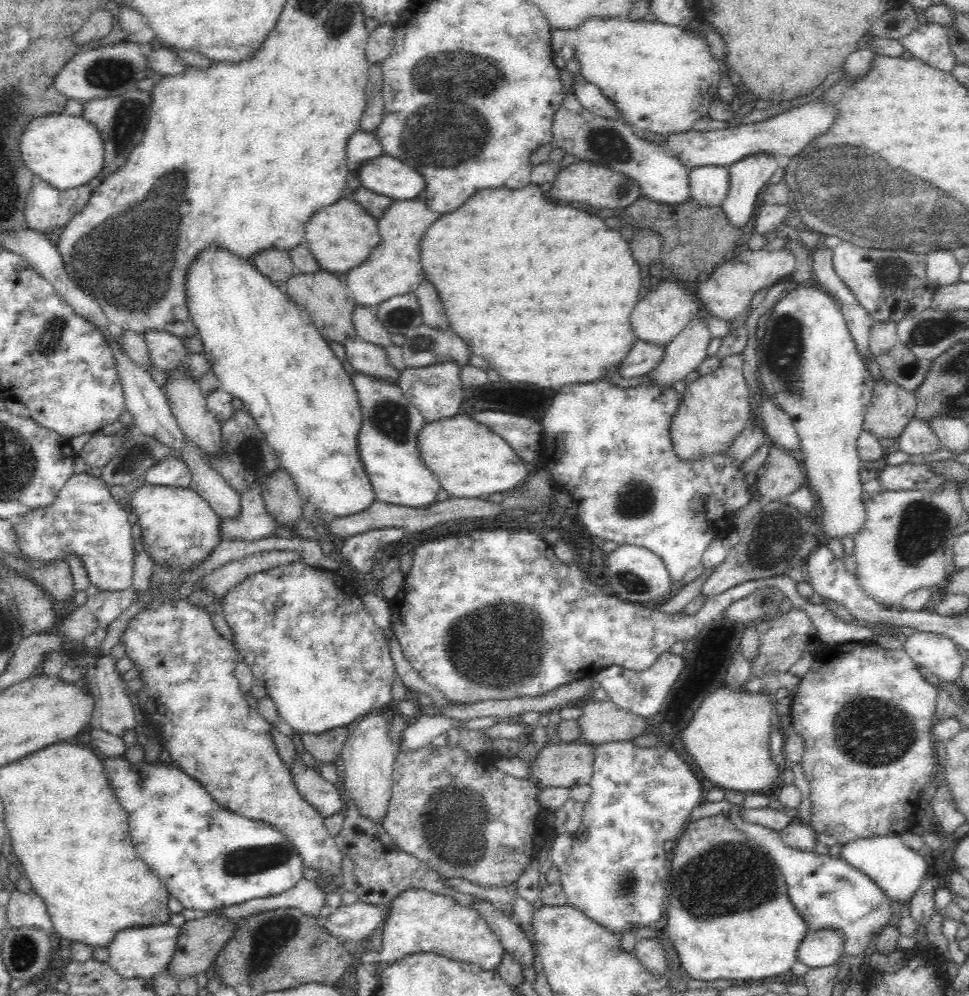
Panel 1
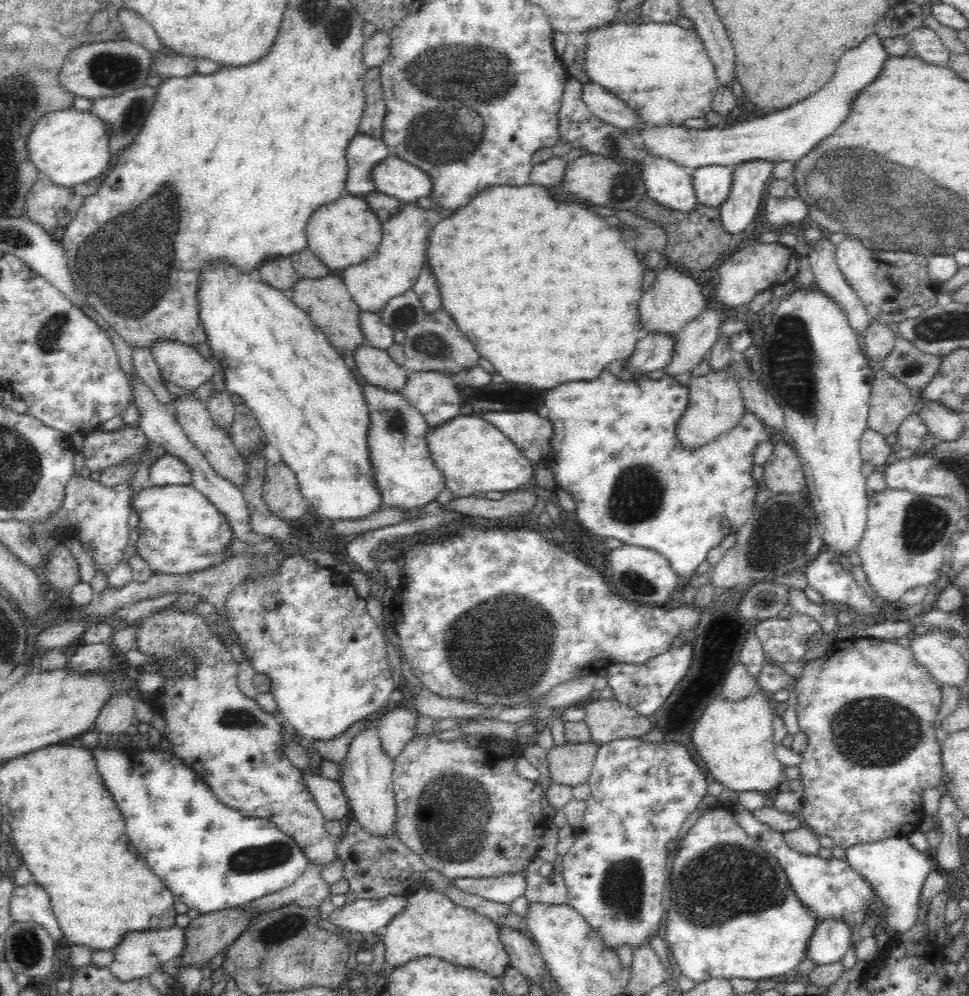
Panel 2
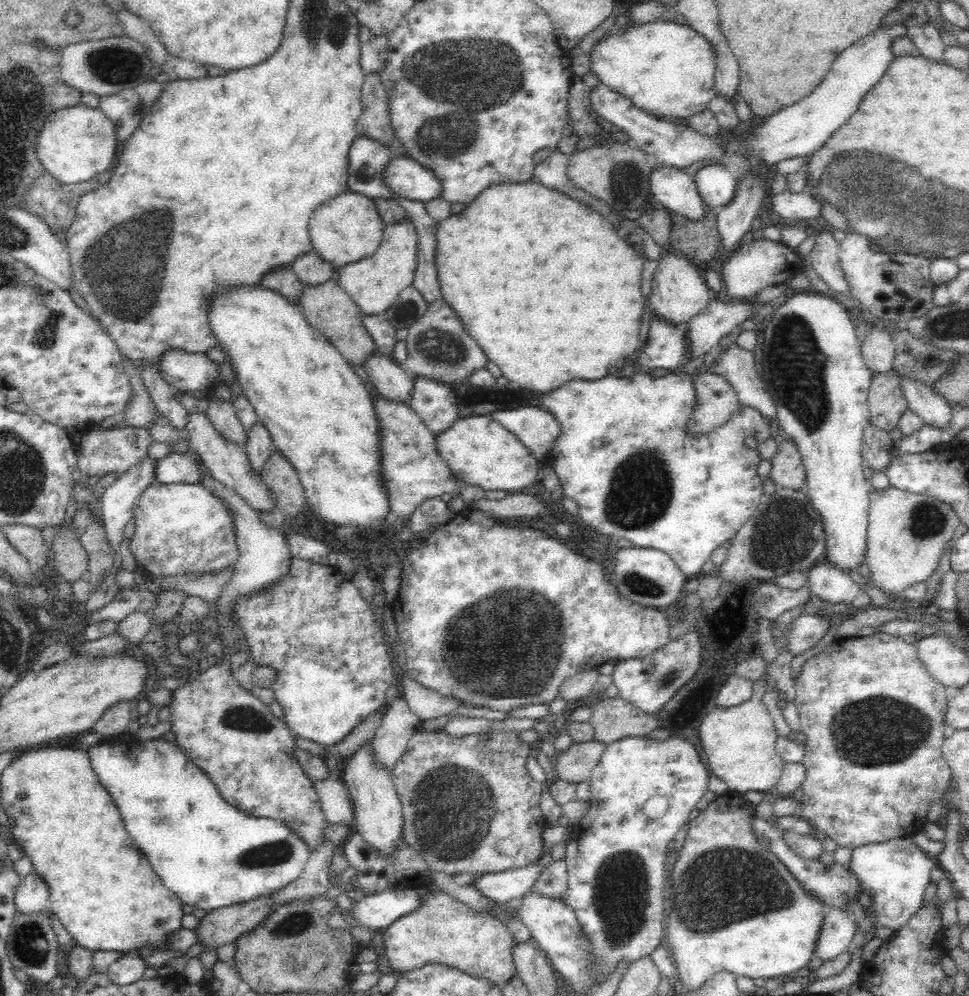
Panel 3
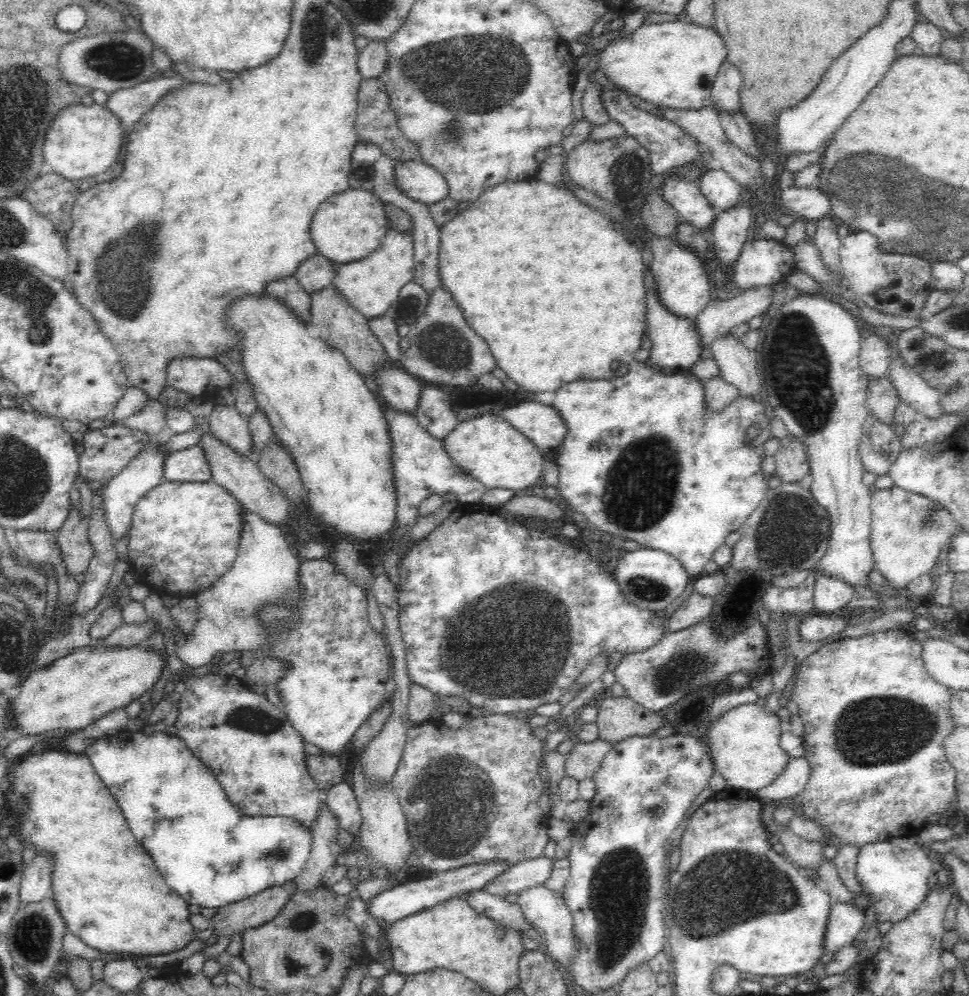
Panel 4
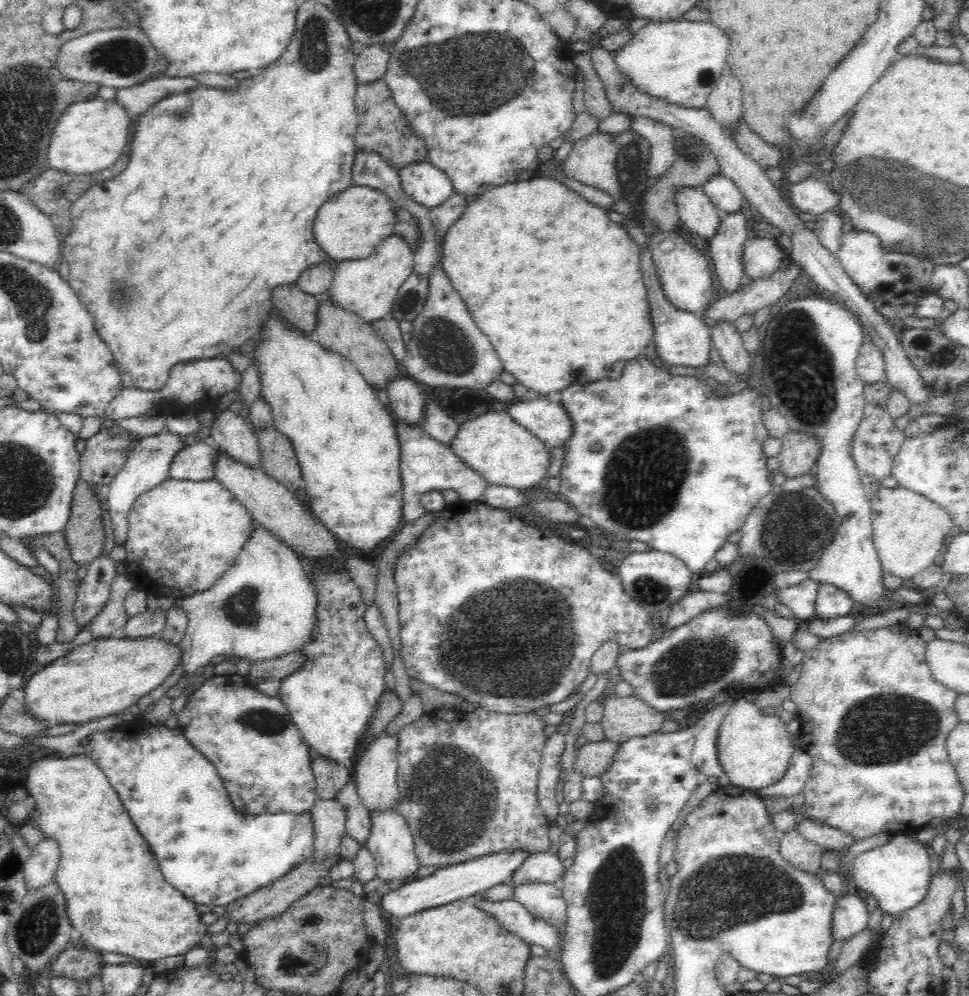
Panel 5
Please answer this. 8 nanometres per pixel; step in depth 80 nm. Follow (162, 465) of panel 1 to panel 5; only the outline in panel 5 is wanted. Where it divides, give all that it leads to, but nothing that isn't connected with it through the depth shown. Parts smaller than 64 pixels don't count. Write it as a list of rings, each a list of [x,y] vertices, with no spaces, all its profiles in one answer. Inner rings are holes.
[[[208,441],[190,444],[174,456],[168,477],[189,481],[214,479],[216,458],[217,450]]]

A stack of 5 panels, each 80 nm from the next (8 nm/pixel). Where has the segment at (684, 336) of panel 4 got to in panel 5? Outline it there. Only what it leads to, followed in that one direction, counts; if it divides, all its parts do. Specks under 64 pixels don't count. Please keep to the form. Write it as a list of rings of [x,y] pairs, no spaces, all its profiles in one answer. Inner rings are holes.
[[[650,248],[641,250],[640,270],[644,274],[644,284],[646,284],[649,306],[650,321],[652,321],[652,340],[655,344],[656,357],[661,360],[663,366],[704,366],[710,362],[708,352],[712,347],[711,331],[704,325],[701,314],[690,313],[674,308],[666,295],[662,292],[656,269],[652,262]]]

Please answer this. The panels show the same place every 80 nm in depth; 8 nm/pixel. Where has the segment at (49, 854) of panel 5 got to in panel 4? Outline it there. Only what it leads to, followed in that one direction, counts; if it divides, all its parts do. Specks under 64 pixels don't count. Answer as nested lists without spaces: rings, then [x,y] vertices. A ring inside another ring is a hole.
[[[36,855],[33,862],[25,867],[19,889],[21,905],[42,902],[52,896],[52,868],[53,858],[48,855]]]

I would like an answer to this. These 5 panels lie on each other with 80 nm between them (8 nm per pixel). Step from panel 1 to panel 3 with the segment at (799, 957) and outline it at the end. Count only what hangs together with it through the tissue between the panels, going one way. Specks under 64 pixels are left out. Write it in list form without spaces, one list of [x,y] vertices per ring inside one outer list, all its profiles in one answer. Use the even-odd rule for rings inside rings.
[[[834,908],[827,909],[814,954],[823,962],[839,957],[847,951],[856,932],[851,914]]]

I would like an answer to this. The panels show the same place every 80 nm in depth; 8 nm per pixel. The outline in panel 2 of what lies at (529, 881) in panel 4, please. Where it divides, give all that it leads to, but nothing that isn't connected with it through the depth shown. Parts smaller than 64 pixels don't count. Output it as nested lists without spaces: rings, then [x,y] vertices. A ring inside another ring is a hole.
[[[512,874],[502,878],[458,878],[452,885],[463,892],[510,905],[518,897],[524,897],[526,882],[524,874]]]

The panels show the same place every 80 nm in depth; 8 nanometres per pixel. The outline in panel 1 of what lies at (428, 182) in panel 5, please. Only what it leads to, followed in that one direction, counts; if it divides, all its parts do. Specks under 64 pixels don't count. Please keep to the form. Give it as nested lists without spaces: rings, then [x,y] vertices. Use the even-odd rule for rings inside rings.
[[[384,154],[364,160],[356,171],[356,181],[362,188],[393,200],[416,199],[426,186],[416,169]]]

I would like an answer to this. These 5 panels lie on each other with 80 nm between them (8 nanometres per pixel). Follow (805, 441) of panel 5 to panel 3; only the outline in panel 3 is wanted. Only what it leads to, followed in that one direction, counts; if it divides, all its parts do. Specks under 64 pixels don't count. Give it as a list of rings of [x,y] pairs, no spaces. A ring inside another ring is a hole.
[[[792,440],[783,441],[769,462],[772,469],[767,478],[772,480],[774,486],[798,490],[806,482],[805,467]]]

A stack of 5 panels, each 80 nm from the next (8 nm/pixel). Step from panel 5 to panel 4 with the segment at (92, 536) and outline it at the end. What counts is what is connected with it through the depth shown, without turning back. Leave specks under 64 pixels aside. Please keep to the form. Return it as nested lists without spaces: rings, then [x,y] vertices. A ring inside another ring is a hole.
[[[71,510],[64,525],[57,531],[56,543],[60,547],[62,565],[66,573],[76,576],[84,573],[94,554],[94,549],[86,537],[89,522],[82,520],[80,512]]]

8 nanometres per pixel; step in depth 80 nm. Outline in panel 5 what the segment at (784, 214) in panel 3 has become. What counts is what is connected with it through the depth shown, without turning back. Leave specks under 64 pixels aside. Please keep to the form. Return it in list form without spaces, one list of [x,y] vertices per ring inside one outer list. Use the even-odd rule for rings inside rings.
[[[810,179],[786,186],[788,202],[796,212],[805,212],[820,216],[820,213],[832,211],[838,204],[838,195],[830,189],[823,179]]]

